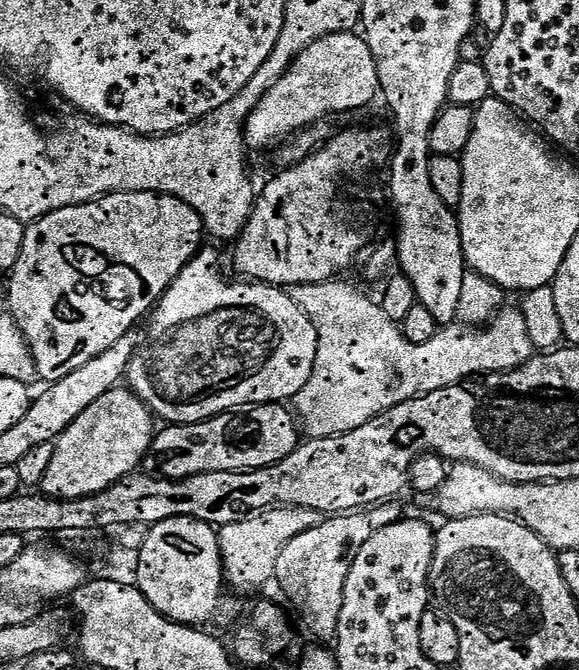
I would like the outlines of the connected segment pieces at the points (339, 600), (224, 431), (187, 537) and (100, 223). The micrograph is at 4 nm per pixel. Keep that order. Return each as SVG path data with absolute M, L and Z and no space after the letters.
M401 499L385 501L370 509L354 513L336 514L323 519L312 530L298 534L281 551L273 576L281 592L300 612L305 628L322 644L333 643L336 639L338 619L341 618L346 578L349 577L354 559L359 550L378 530L393 525L405 517Z
M283 403L253 404L243 410L223 412L211 420L203 420L197 424L168 424L152 437L152 447L142 461L145 473L155 474L165 480L185 480L198 474L214 474L215 472L251 472L254 468L265 468L271 464L282 462L302 443L302 432L298 420L291 411L288 412Z
M170 518L148 529L148 537L138 554L134 583L140 593L168 620L185 626L208 626L208 623L220 612L224 604L226 581L224 563L220 557L220 537L217 529L211 524L186 518Z
M111 192L108 196L102 196L99 200L90 204L78 206L66 206L62 210L54 210L46 214L41 220L33 220L25 227L24 241L22 242L22 254L18 258L15 268L12 269L8 280L8 308L7 311L16 319L16 324L22 330L26 342L32 351L32 357L36 363L36 372L39 379L48 384L58 382L66 378L66 374L74 374L90 358L98 358L102 350L110 350L122 334L133 331L140 319L147 317L160 302L160 297L165 290L175 282L178 274L189 262L195 258L196 253L201 251L200 239L205 239L206 233L200 215L193 208L186 206L173 196L161 196L159 192Z

